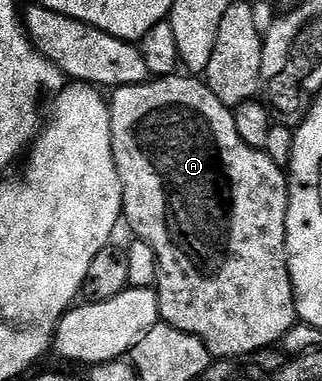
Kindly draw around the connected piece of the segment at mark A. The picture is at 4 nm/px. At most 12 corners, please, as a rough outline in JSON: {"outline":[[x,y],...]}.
{"outline":[[202,79],[110,93],[160,321],[212,357],[297,324],[289,176]]}

